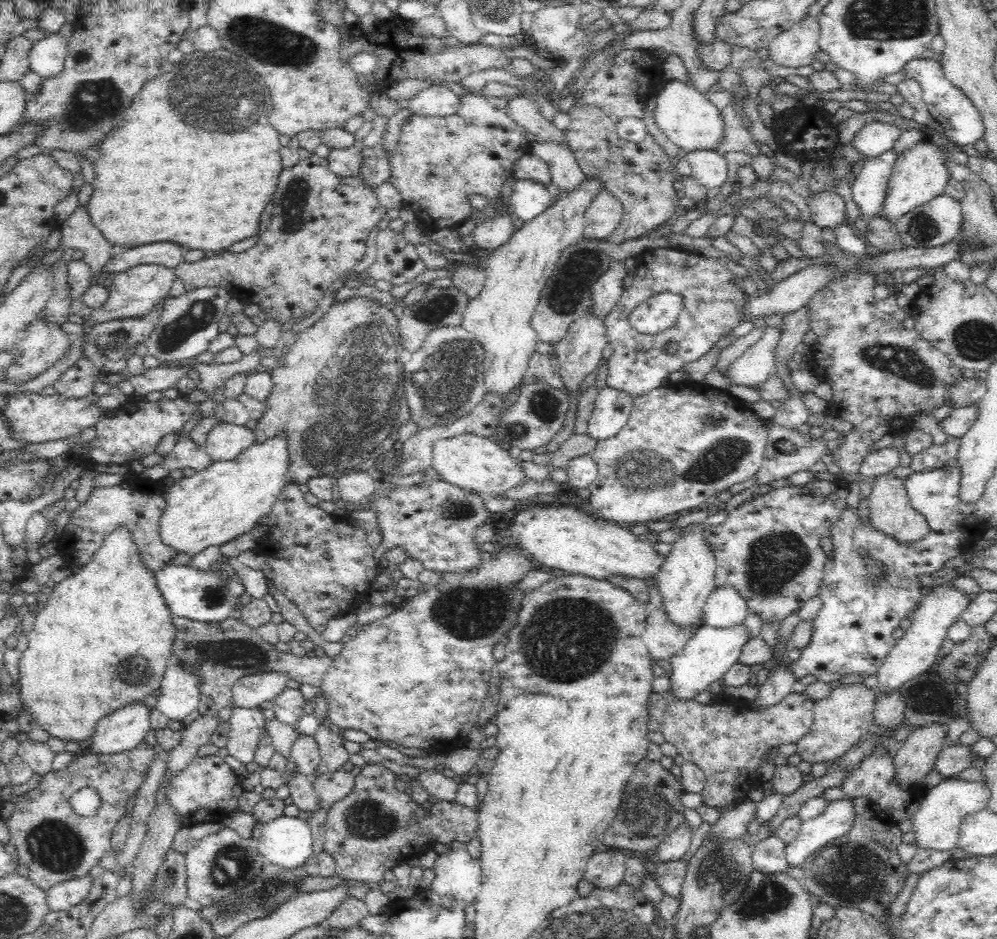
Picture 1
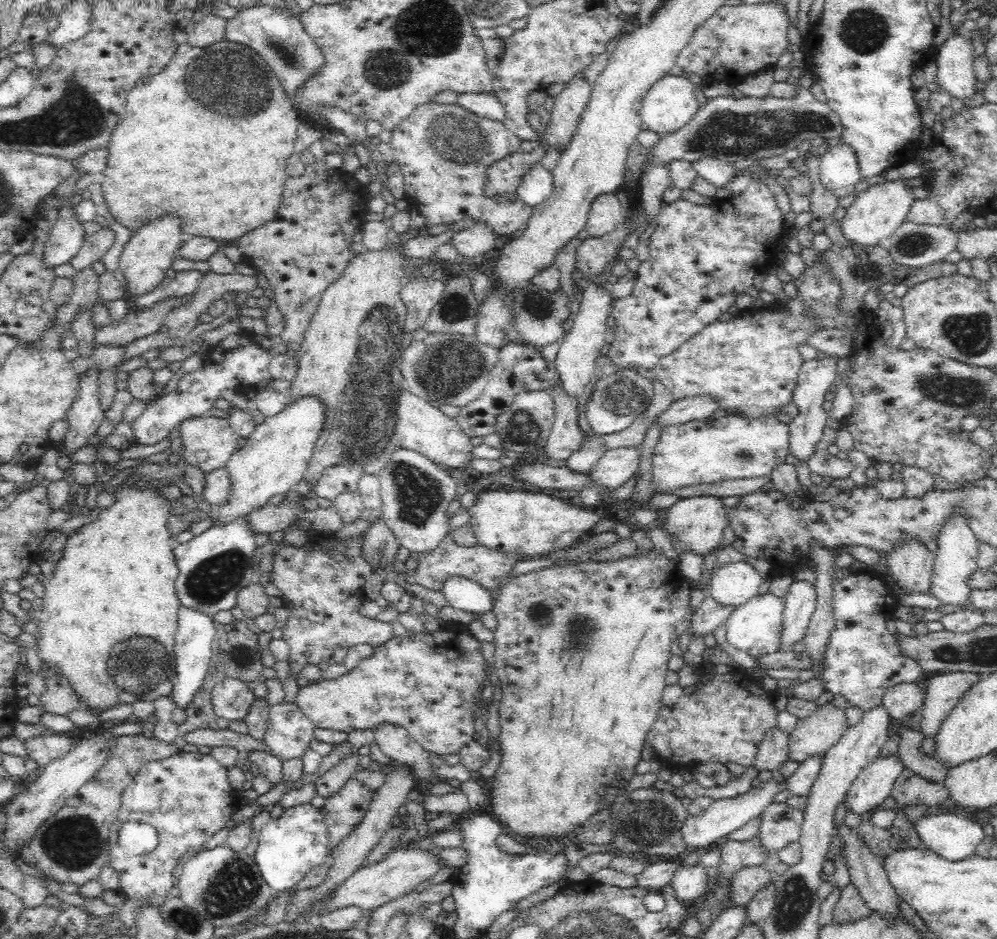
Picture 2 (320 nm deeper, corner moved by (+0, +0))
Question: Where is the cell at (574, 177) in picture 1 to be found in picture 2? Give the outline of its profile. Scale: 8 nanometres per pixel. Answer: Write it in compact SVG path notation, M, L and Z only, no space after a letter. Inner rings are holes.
M582 72L575 75L564 84L563 90L554 98L550 122L549 125L545 127L545 144L547 144L548 147L554 148L554 146L556 146L556 148L564 149L566 144L570 142L576 124L578 124L578 118L580 114L584 112L584 108L586 108L586 103L593 89L593 83L588 81L585 77Z

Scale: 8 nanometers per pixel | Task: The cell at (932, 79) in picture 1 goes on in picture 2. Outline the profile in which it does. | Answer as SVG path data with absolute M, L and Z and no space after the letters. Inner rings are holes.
M952 35L939 47L937 55L938 77L935 82L954 98L974 94L974 47L966 35Z

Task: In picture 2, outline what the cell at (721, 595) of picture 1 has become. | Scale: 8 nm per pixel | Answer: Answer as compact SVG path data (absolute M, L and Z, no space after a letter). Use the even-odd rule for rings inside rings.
M747 561L722 564L714 570L708 592L714 600L728 606L738 606L758 595L762 577Z

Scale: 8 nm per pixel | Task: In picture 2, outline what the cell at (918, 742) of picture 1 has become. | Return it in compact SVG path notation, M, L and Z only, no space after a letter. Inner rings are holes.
M950 672L935 674L928 680L927 693L923 700L921 734L933 737L943 720L960 702L973 684L980 680L977 672Z

